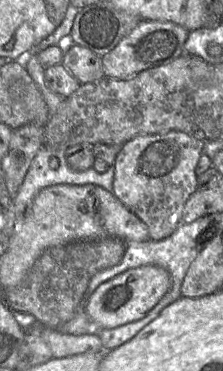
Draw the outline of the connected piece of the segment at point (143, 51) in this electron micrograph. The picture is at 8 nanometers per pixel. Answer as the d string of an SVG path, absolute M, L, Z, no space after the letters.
M141 20L110 52L102 57L105 77L128 79L146 69L168 64L183 54L189 31L170 21Z

